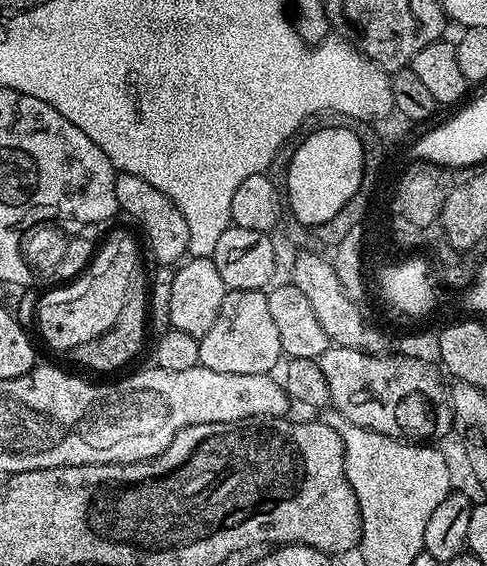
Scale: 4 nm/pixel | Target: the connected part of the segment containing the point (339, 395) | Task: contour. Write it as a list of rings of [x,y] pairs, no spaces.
[[[331,346],[319,359],[321,372],[328,383],[331,406],[342,415],[345,422],[358,428],[368,428],[381,435],[424,441],[426,437],[451,430],[453,411],[449,407],[446,387],[439,377],[435,364],[422,362],[399,353],[371,353],[347,347]]]

